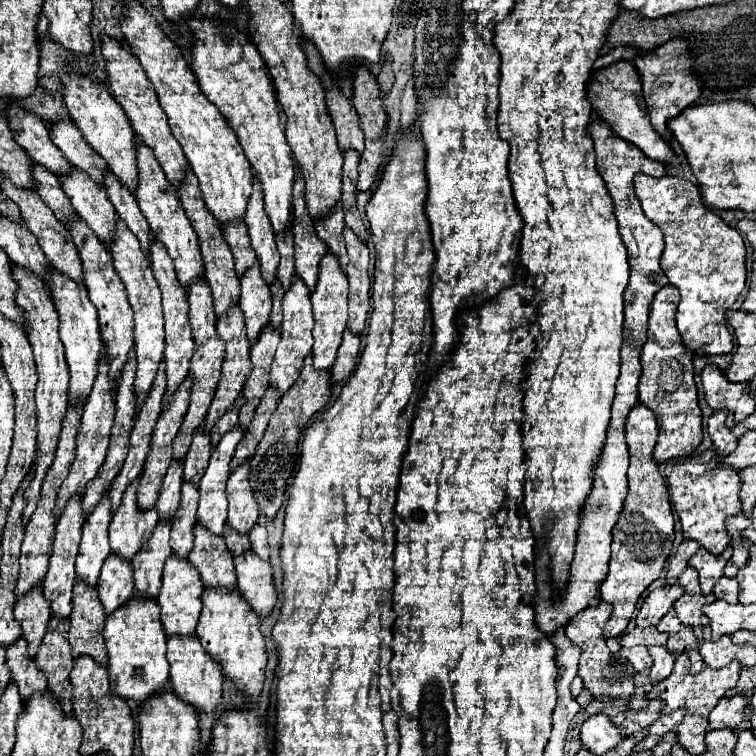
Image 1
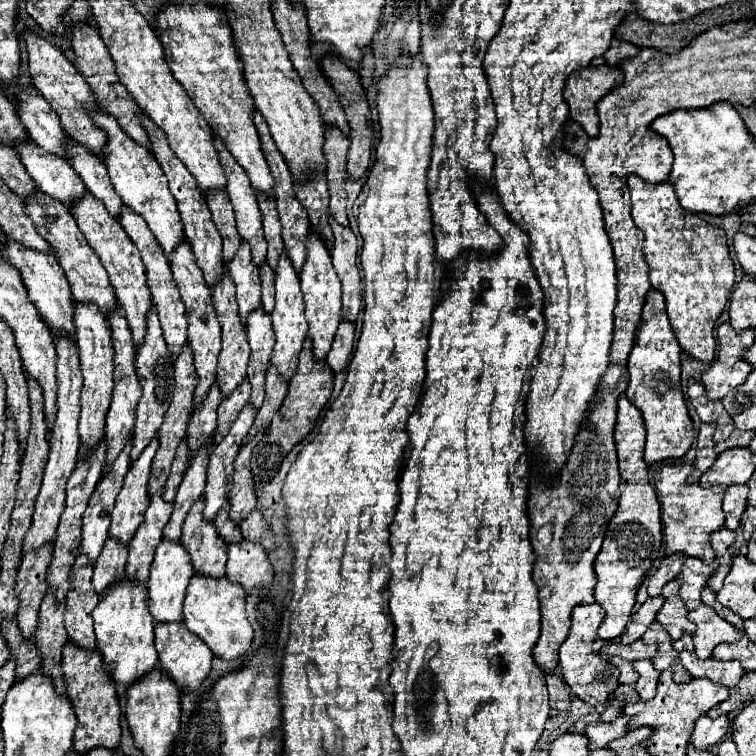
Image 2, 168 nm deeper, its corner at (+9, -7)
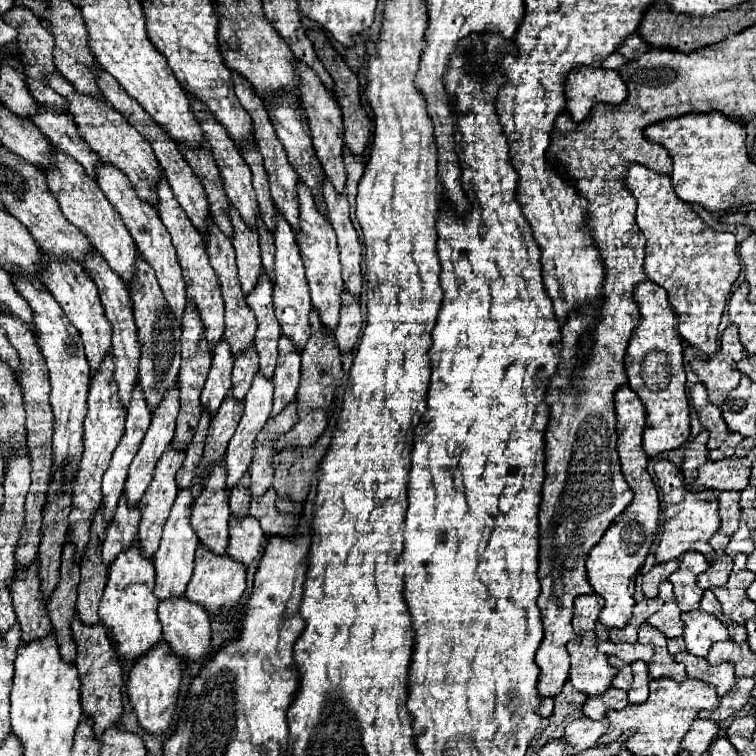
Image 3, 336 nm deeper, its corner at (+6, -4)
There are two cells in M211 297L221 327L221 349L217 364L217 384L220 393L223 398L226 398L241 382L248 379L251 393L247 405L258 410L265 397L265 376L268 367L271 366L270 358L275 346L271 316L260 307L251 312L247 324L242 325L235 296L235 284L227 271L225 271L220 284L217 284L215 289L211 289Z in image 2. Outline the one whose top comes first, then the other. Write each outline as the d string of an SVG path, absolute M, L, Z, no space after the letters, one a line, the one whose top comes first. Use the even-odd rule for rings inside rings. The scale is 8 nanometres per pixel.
M228 272L217 284L215 289L211 289L211 297L214 305L214 311L218 317L221 327L221 349L217 364L217 384L223 398L232 394L233 390L247 379L247 366L251 355L251 348L247 340L245 325L239 317L239 309L235 296L235 284L233 284Z
M261 307L249 314L246 333L251 355L247 366L247 379L251 393L247 405L260 409L265 397L265 376L271 366L270 358L275 346L275 333L271 316Z

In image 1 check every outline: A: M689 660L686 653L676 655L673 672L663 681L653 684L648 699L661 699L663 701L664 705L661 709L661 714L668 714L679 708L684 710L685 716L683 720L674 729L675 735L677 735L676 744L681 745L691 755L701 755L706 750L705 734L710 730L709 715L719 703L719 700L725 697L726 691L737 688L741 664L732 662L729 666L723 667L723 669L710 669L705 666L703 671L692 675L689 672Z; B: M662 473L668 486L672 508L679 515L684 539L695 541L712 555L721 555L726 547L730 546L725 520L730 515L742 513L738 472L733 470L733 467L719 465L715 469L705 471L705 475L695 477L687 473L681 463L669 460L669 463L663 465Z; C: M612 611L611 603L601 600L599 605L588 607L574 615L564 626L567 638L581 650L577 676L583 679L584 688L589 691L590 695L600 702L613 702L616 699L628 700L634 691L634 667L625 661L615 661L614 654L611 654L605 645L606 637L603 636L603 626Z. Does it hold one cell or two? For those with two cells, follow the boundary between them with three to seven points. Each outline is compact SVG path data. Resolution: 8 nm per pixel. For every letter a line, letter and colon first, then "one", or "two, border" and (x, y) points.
A: one
B: one
C: one

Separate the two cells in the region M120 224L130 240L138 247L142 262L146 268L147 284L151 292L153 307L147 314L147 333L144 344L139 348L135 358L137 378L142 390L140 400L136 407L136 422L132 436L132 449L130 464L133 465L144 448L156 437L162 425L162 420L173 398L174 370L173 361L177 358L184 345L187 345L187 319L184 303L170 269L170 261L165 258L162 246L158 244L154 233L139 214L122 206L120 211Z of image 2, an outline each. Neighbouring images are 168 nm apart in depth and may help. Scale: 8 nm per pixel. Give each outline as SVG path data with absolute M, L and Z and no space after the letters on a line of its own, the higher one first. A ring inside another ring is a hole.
M126 205L122 206L120 211L120 224L124 228L130 240L138 247L141 254L142 262L146 268L147 284L151 292L153 307L157 310L157 318L162 327L163 338L166 341L168 355L171 362L175 361L184 345L187 345L187 319L185 314L184 303L182 302L178 288L173 278L173 272L170 269L170 261L165 258L162 246L158 244L154 233L139 214L127 209Z
M150 307L147 314L147 333L144 344L139 348L135 358L137 378L142 390L140 400L136 407L136 422L132 436L132 449L130 452L130 464L133 465L144 448L156 437L162 425L162 420L173 398L174 370L173 363L169 359L166 341L163 338L162 327L157 318L157 310Z

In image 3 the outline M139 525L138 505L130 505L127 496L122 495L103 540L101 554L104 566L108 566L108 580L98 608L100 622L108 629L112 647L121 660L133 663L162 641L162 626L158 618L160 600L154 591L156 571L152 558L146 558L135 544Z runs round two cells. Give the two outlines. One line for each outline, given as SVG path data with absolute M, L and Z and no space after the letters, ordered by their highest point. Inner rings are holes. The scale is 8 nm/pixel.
M122 495L104 536L101 552L104 566L110 566L119 554L137 543L139 525L138 505L130 505L127 496Z
M132 545L126 549L118 558L108 566L108 580L104 589L98 613L100 622L108 629L109 639L112 647L117 651L121 660L135 662L142 655L147 653L151 647L162 641L162 626L158 618L158 605L160 600L156 598L156 571L152 558L146 558L141 553L140 547Z

